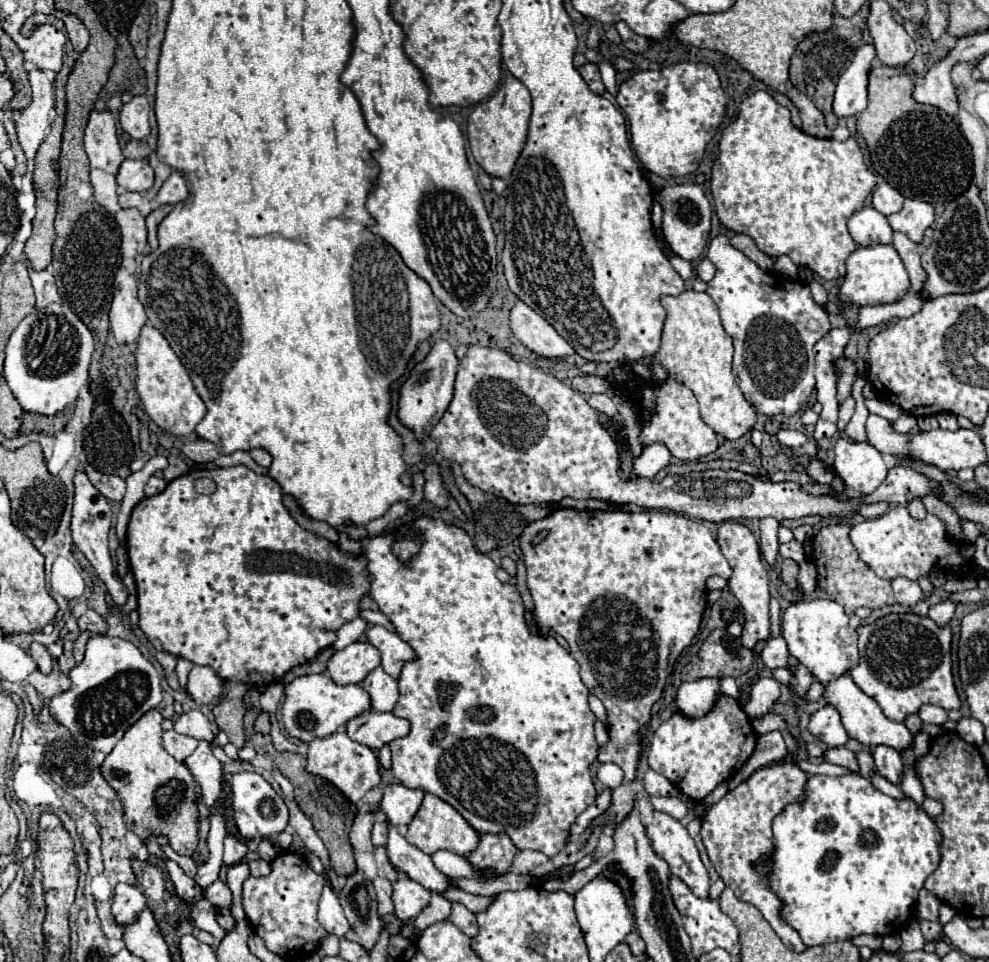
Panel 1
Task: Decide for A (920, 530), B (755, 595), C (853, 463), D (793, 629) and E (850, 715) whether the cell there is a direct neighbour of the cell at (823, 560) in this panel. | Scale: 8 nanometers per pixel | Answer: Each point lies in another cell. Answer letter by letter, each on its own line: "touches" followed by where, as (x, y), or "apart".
A: touches (863, 560)
B: apart
C: apart
D: touches (841, 605)
E: apart

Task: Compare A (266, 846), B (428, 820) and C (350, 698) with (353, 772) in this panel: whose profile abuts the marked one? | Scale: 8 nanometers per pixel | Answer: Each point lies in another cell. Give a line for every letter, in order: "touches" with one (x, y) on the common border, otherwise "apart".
A: apart
B: apart
C: touches (325, 737)

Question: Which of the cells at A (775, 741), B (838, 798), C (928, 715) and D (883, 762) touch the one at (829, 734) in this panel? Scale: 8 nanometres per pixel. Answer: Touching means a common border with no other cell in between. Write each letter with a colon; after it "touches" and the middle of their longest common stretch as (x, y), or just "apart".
A: apart
B: apart
C: apart
D: apart

